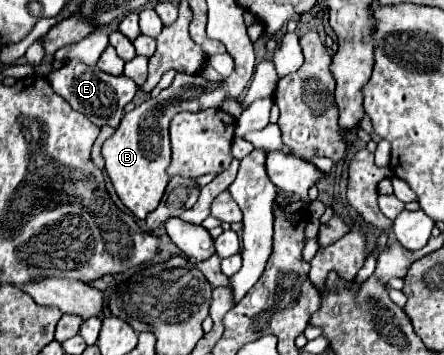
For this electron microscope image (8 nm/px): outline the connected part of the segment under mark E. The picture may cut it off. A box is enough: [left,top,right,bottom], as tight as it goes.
[46,61,138,129]

